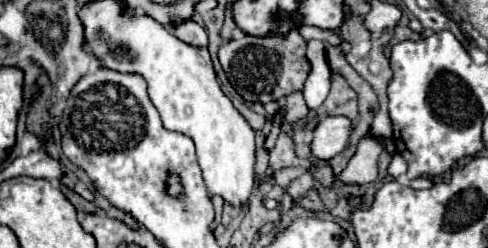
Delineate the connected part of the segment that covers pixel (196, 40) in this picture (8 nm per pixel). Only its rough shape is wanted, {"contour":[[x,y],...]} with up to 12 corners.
{"contour":[[186,21],[174,35],[192,47],[208,47],[208,35],[196,21]]}

